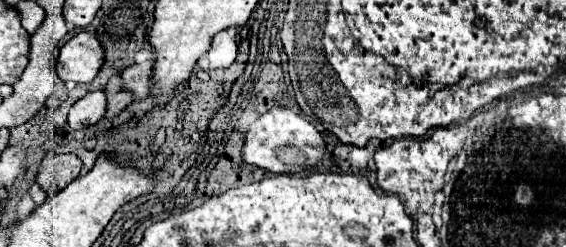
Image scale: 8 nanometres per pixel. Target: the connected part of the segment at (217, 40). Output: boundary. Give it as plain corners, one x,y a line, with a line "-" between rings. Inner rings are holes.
230,27
218,35
214,35
210,51
208,51
208,69
226,69
236,59
236,35
238,29

